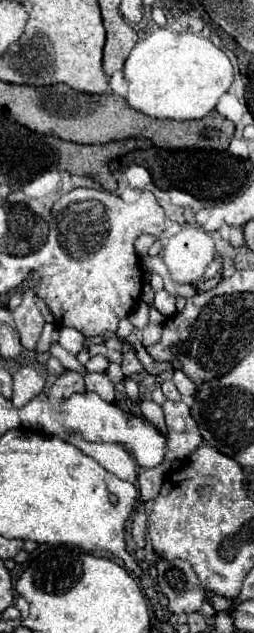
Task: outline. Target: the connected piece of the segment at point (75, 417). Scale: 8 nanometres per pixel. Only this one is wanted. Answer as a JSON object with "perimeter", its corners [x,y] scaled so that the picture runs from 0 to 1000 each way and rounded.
{"perimeter":[[[327,619],[327,622],[280,622],[264,632],[248,632],[232,638],[232,664],[240,673],[272,682],[272,686],[319,686],[343,698],[453,698],[492,705],[500,714],[516,714],[539,727],[543,739],[594,739],[642,730],[650,724],[650,701],[657,692],[563,657],[492,651],[476,641],[445,638],[445,635],[413,635],[398,632],[390,622],[374,619]]]}

